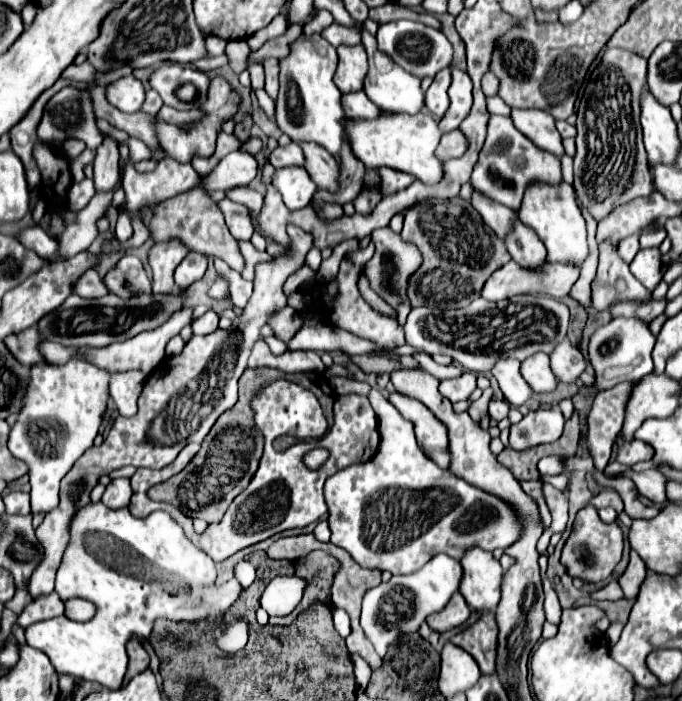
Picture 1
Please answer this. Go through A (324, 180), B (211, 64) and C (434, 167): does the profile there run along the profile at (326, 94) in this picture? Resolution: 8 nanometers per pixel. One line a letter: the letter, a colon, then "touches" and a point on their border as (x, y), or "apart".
A: touches (319, 145)
B: apart
C: touches (343, 128)

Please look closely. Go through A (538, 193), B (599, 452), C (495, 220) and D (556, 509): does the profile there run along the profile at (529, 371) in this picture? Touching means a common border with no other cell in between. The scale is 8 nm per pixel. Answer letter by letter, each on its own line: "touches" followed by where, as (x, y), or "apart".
A: apart
B: apart
C: apart
D: apart

